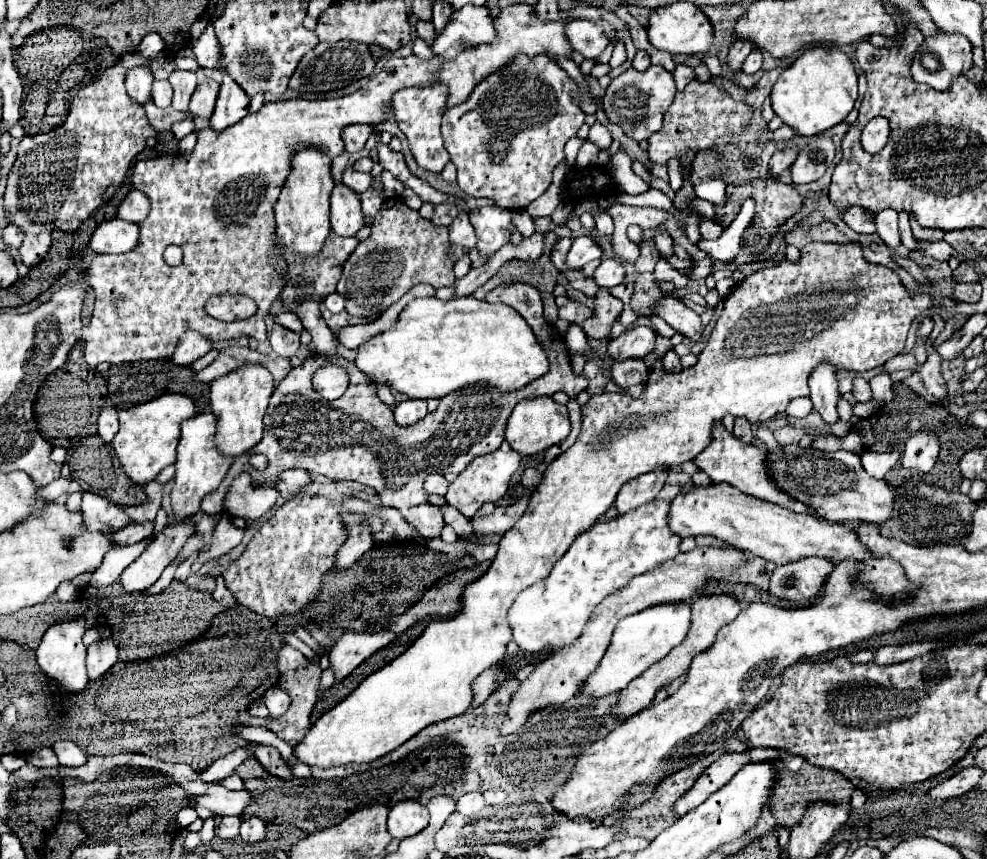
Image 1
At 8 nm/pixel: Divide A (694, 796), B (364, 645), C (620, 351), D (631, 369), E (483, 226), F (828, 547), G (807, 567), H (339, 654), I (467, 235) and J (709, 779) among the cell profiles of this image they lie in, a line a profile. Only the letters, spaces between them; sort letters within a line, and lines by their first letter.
A J
B H
C
D
E
F
G
I

